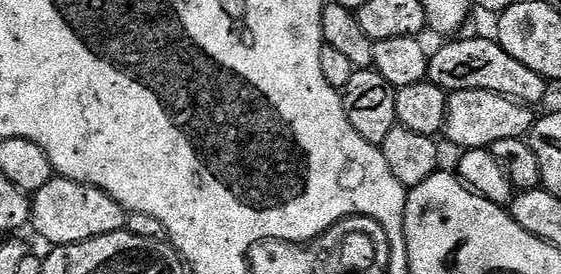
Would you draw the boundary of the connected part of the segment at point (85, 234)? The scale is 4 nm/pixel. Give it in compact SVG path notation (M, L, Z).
M55 178L48 182L48 186L40 186L40 190L33 193L30 224L50 246L79 244L97 236L123 231L128 224L128 213L104 190L75 180Z

